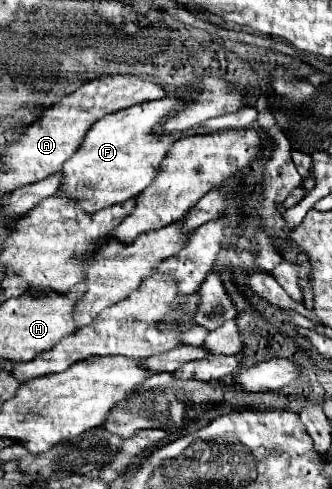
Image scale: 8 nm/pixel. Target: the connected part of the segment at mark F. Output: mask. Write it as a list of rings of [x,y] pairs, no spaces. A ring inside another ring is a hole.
[[[163,97],[157,101],[133,105],[125,111],[117,111],[95,123],[87,131],[77,155],[65,163],[61,171],[63,185],[59,191],[75,197],[89,213],[139,195],[161,173],[161,163],[175,145],[175,137],[161,131],[161,123],[175,111],[183,109],[187,103],[189,99]]]

